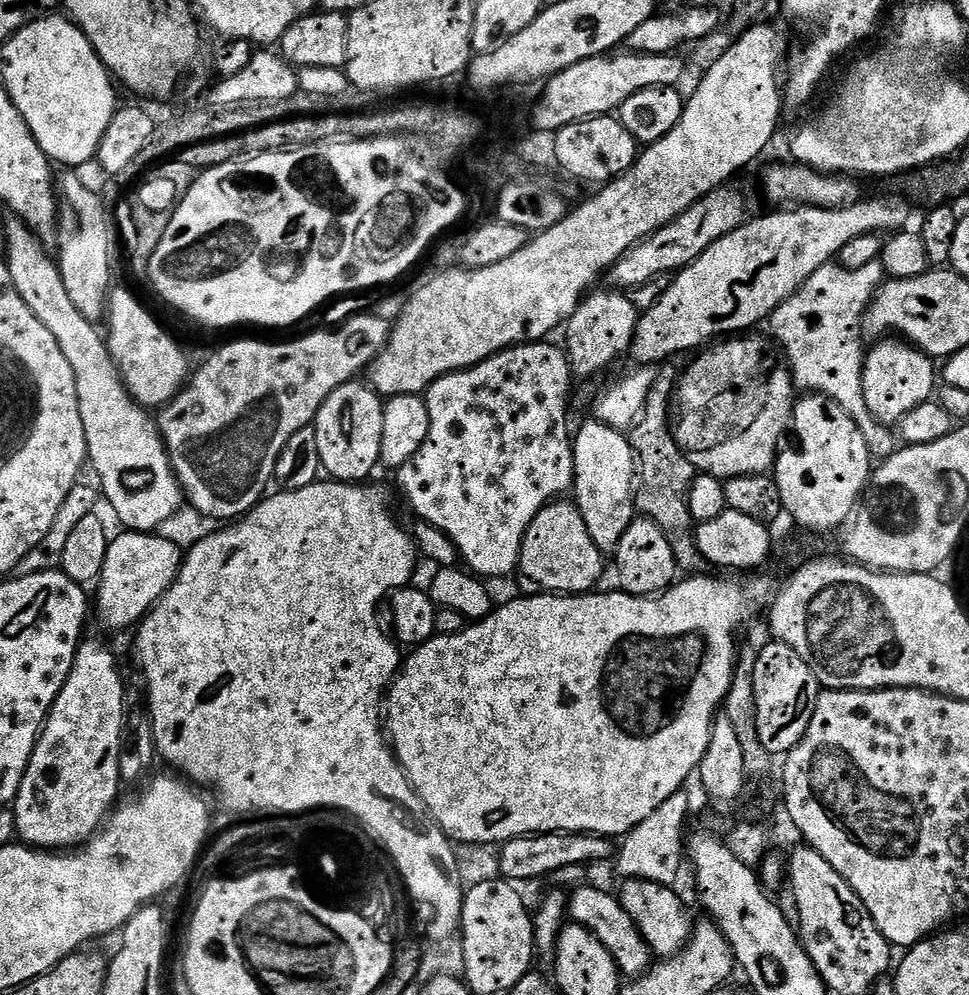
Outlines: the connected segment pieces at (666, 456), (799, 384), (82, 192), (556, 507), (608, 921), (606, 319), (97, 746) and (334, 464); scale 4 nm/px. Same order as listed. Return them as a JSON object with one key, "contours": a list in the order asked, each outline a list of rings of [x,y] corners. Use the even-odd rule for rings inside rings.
{"contours":[[[[668,362],[659,369],[652,382],[652,389],[640,419],[636,421],[630,432],[632,450],[638,461],[639,484],[636,494],[636,507],[641,517],[654,521],[668,536],[670,546],[676,555],[677,565],[685,568],[685,573],[692,574],[705,567],[704,556],[698,550],[694,535],[694,521],[688,505],[688,490],[698,473],[686,454],[678,446],[676,437],[672,435],[670,423],[670,405],[678,387],[678,368],[675,363]]],[[[839,262],[823,264],[806,278],[797,292],[782,302],[782,306],[774,309],[770,317],[771,335],[787,359],[797,389],[838,402],[862,430],[862,438],[866,438],[866,446],[877,461],[897,452],[898,436],[889,425],[876,421],[862,394],[866,355],[862,325],[873,296],[885,280],[884,266],[879,262],[862,266],[862,270],[843,268]]],[[[72,170],[65,171],[64,177],[59,177],[58,192],[62,197],[65,209],[72,211],[76,219],[76,229],[64,240],[64,245],[58,252],[60,277],[66,282],[66,290],[74,301],[74,306],[86,314],[86,318],[93,322],[105,319],[108,307],[112,281],[112,255],[116,252],[116,220],[108,213],[104,200],[92,188],[87,188],[79,180],[77,173]]],[[[564,503],[548,504],[526,530],[518,565],[519,591],[525,596],[588,594],[604,576],[605,553],[600,552],[594,538],[590,538],[590,530],[586,530],[586,522],[582,522],[575,503]]],[[[589,882],[580,888],[571,889],[568,896],[568,916],[571,923],[581,924],[594,934],[594,938],[598,938],[598,942],[602,942],[602,946],[606,946],[606,950],[625,977],[643,976],[653,963],[654,953],[642,938],[638,926],[634,926],[634,918],[626,914],[626,910],[613,893],[611,896],[610,893],[595,888],[595,883]]],[[[593,291],[585,296],[576,308],[575,314],[566,322],[566,351],[568,360],[572,363],[572,371],[577,377],[598,375],[603,368],[610,367],[623,352],[627,353],[635,341],[641,313],[637,312],[623,291],[611,291]]],[[[81,639],[74,666],[48,712],[30,762],[16,791],[16,830],[25,845],[41,850],[72,850],[91,840],[108,819],[120,792],[120,745],[124,740],[124,680],[116,656],[100,640]]],[[[367,383],[338,386],[318,410],[314,427],[321,469],[337,482],[364,482],[380,464],[385,401]]]]}

